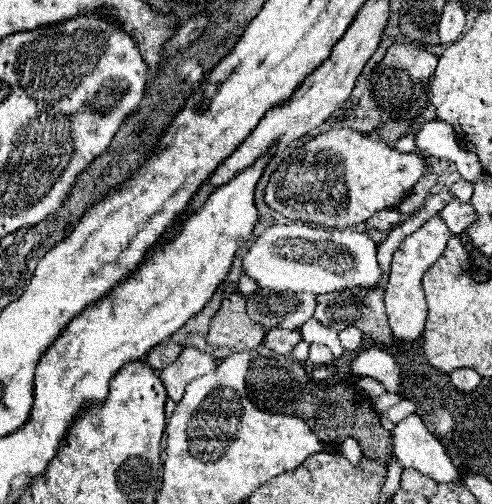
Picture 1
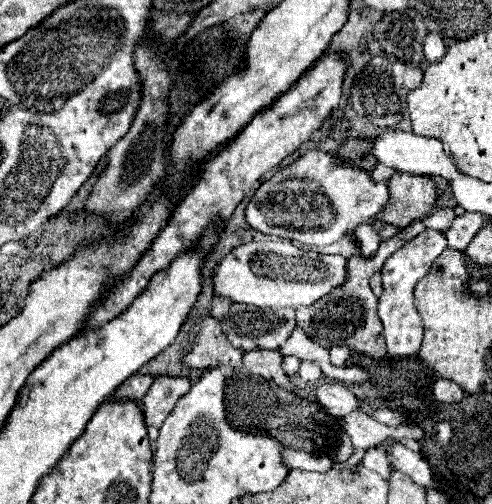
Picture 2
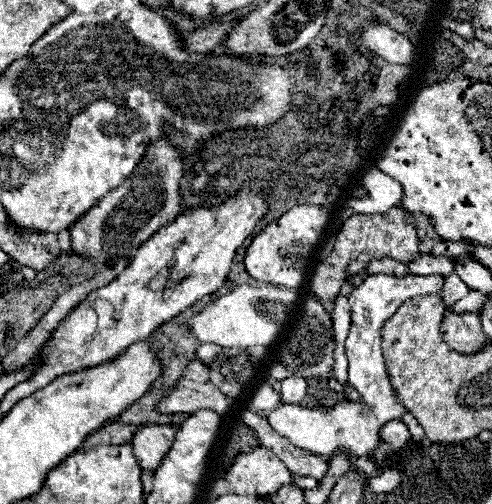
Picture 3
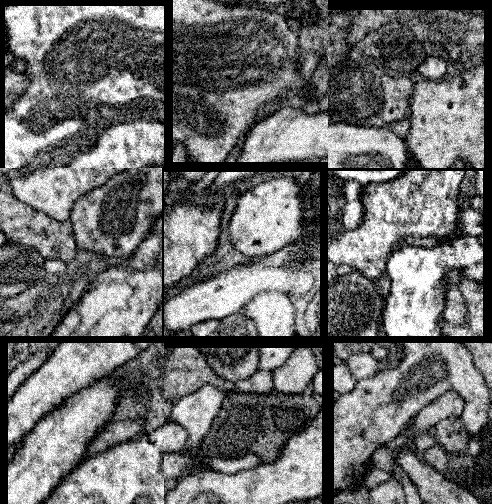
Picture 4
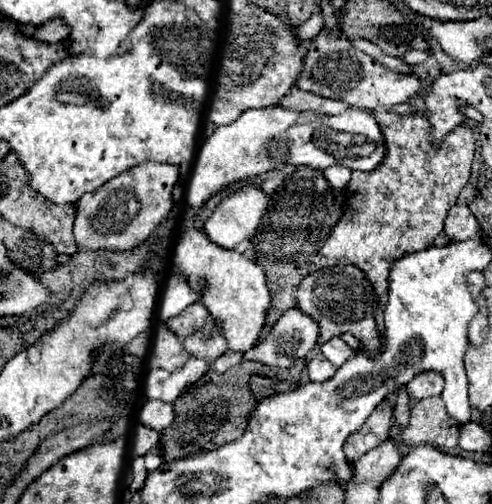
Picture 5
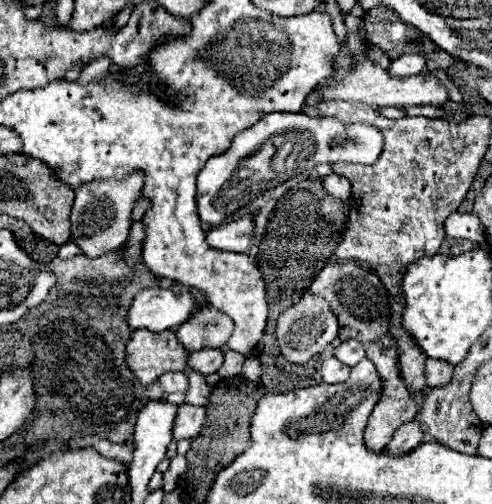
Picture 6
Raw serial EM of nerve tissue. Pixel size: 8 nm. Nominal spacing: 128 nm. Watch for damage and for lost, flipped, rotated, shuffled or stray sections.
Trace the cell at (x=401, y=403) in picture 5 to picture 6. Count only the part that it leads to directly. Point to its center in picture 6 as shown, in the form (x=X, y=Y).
(x=398, y=207)

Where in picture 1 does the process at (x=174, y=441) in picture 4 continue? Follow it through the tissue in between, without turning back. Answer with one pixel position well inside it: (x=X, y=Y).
(x=191, y=365)

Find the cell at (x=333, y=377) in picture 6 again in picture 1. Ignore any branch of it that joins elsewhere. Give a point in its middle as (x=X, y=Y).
(x=320, y=355)

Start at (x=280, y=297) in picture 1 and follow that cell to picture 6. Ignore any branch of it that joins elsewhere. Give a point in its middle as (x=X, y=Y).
(x=206, y=361)

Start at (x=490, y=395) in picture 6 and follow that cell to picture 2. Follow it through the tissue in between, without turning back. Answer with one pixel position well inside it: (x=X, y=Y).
(x=484, y=345)

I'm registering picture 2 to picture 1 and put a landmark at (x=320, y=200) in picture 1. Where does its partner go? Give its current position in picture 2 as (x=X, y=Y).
(x=308, y=217)

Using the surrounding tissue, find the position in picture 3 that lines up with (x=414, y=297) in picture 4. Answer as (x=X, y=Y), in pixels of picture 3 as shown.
(x=378, y=331)

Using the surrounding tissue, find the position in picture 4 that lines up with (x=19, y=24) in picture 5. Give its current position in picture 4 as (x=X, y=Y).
(x=14, y=42)

